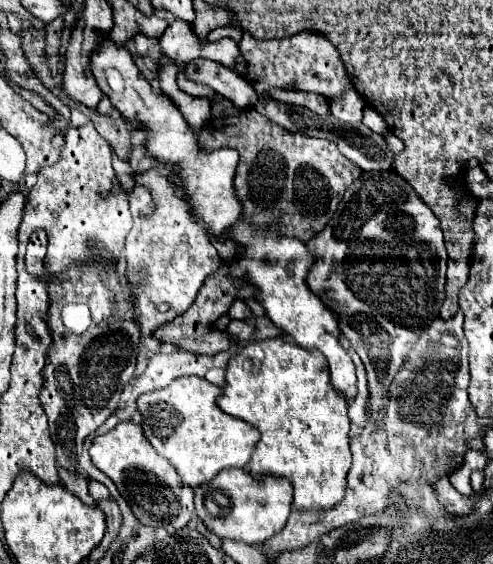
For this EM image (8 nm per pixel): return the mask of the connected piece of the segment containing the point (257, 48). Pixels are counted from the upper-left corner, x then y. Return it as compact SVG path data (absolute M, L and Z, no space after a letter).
M243 31L243 37L237 41L241 57L247 63L245 79L253 89L289 89L289 91L309 91L325 99L341 97L347 89L353 87L353 77L347 73L339 51L331 41L319 31L303 31L289 39L281 41L259 41L251 33Z

